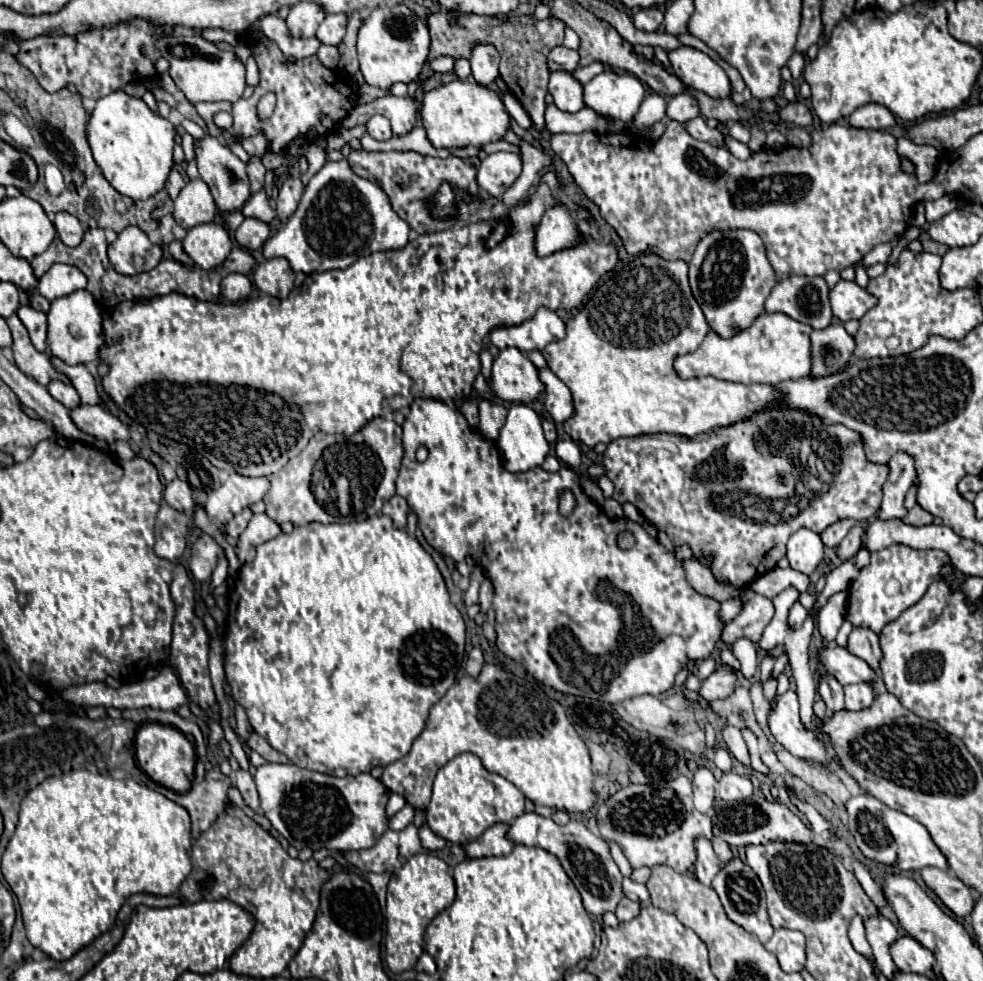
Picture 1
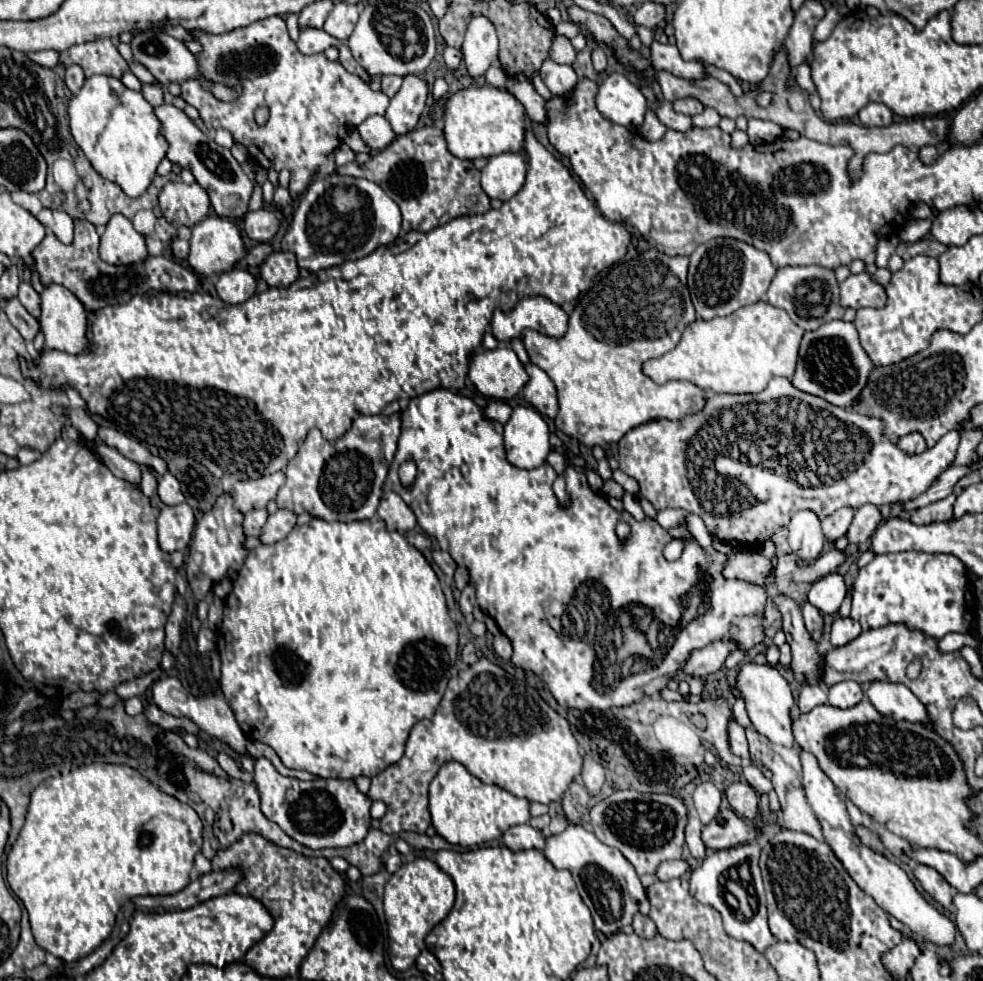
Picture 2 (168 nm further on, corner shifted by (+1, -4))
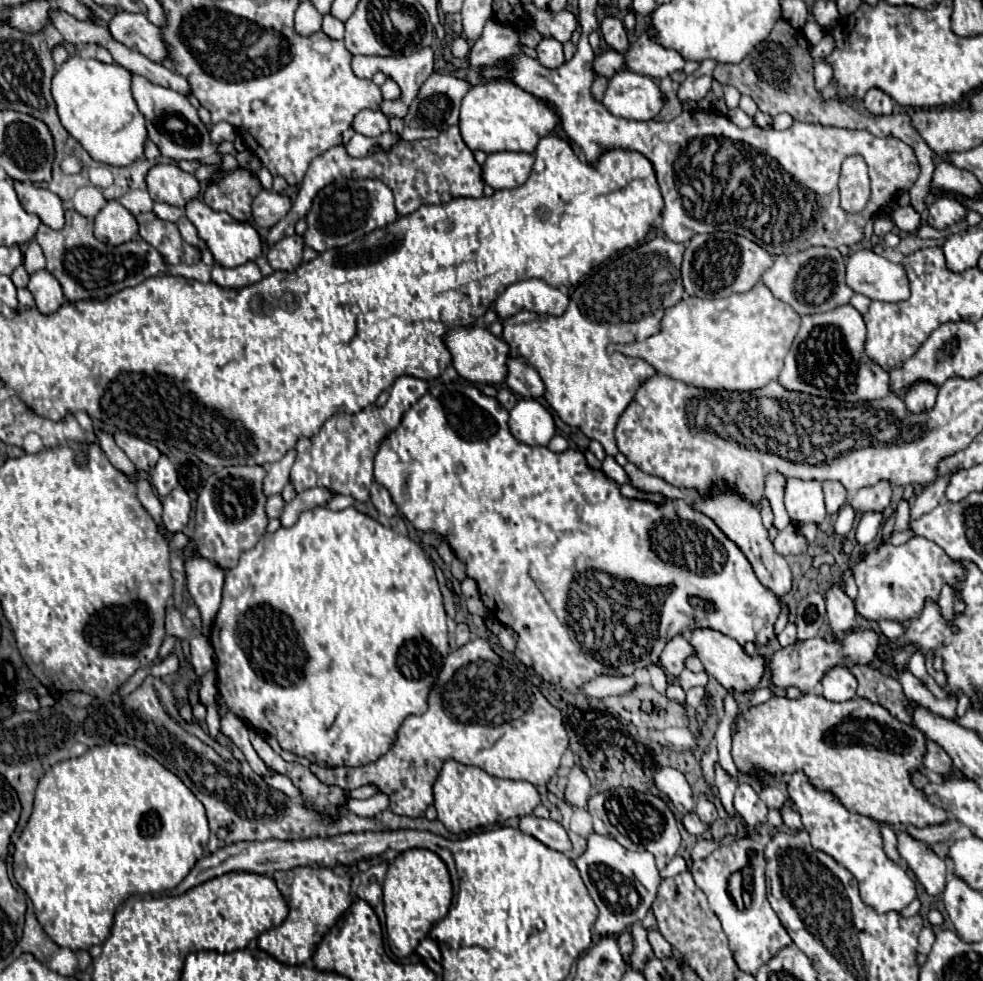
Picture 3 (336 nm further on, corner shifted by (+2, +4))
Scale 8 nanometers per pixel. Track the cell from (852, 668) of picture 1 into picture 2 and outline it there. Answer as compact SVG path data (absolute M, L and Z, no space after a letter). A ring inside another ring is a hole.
M873 680L865 686L865 696L883 716L891 716L895 720L907 720L907 722L921 722L929 726L923 704L919 704L913 692L903 684Z

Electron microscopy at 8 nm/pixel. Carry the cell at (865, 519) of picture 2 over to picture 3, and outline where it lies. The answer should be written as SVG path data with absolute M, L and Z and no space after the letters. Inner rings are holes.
M880 480L874 486L860 488L850 498L850 504L854 506L854 510L858 514L862 514L862 512L866 512L866 508L882 508L884 510L890 504L890 498L892 498L892 484L888 480Z

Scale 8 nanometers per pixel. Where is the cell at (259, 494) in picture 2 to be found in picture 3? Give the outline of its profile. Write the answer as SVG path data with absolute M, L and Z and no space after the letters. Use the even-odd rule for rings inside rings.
M290 450L282 460L268 466L268 474L264 480L264 494L266 496L280 494L284 490L284 486L290 482L290 470L292 470L294 460L296 460L296 450Z

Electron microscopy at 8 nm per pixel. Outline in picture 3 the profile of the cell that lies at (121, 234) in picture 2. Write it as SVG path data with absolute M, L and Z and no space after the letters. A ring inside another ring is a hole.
M108 200L108 204L94 218L94 236L104 244L124 244L138 234L138 222L132 212L128 212L118 200Z

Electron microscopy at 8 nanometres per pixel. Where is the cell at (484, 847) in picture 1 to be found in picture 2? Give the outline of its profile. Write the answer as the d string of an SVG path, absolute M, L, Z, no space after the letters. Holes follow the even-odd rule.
M527 824L521 826L511 826L499 840L503 846L507 846L511 852L521 852L529 848L543 848L543 832L535 830Z

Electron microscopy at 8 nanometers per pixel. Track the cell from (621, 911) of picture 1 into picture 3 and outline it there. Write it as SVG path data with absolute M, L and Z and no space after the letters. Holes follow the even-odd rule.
M650 930L650 932L648 932L648 940L650 940L652 948L654 948L656 958L676 958L676 960L680 962L680 958L674 954L672 946L664 940L664 936L662 936L658 930Z

